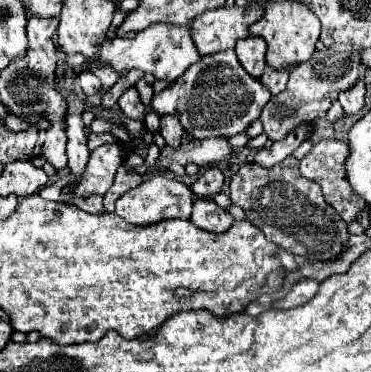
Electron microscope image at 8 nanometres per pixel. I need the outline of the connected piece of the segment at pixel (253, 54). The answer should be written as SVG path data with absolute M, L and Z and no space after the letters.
M245 37L237 41L235 47L237 59L243 65L243 69L253 75L253 77L261 77L263 67L265 67L265 53L267 53L267 45L261 37Z

